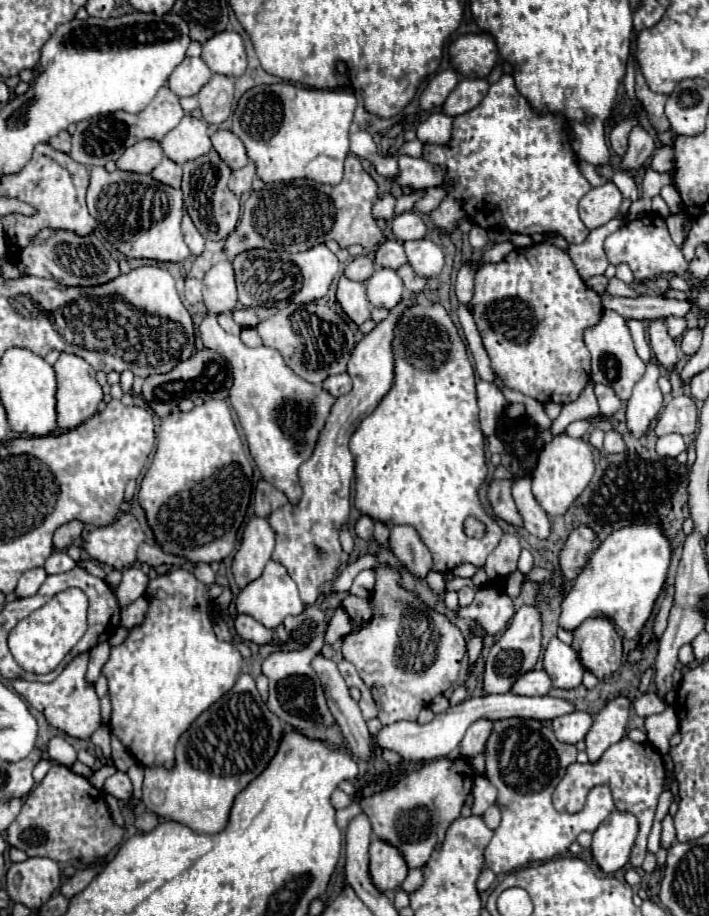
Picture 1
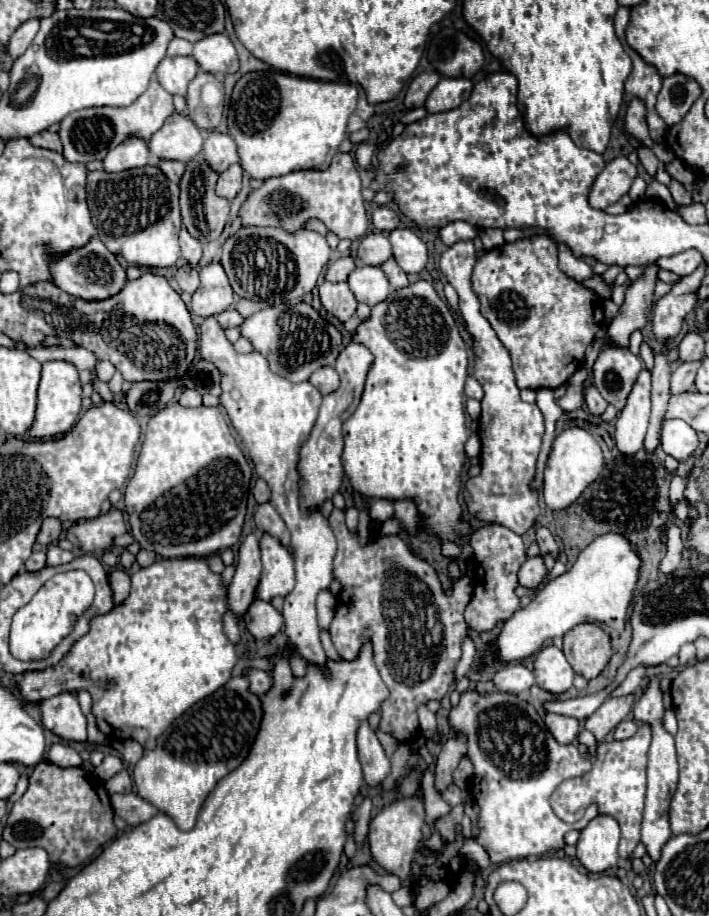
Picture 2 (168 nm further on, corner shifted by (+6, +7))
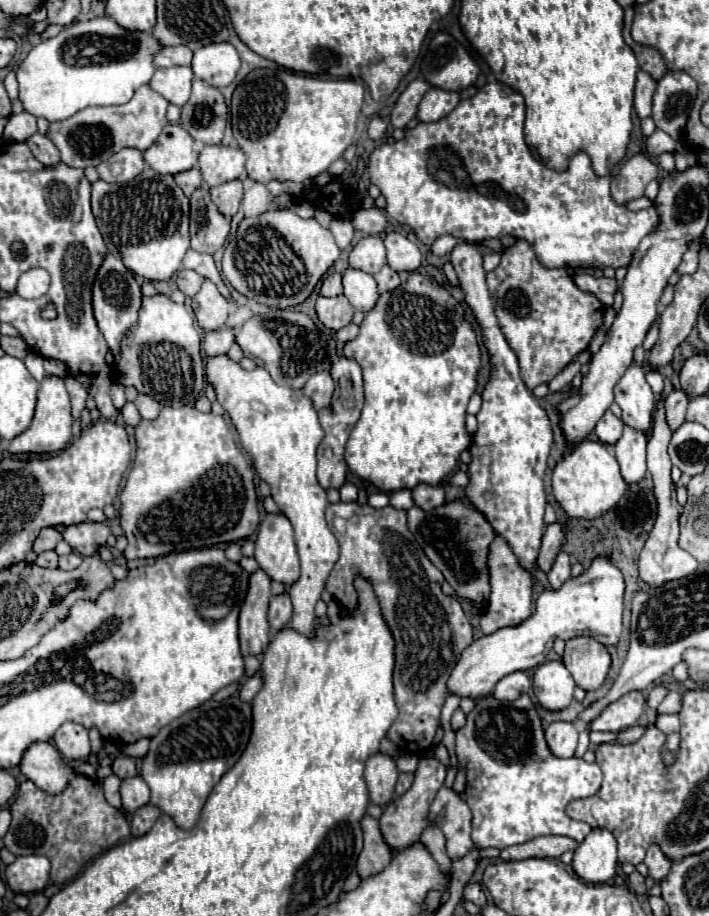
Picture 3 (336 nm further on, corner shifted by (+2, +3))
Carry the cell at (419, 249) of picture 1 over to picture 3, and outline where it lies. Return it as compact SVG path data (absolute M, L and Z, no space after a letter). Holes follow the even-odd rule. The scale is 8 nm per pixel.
M388 233L384 237L384 245L386 245L386 257L388 257L388 265L392 269L400 271L416 271L420 267L420 251L416 247L416 243L412 243L408 237L400 235L400 233Z

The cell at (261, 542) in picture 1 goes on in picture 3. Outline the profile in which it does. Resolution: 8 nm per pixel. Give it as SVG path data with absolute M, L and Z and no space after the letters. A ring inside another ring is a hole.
M262 569L254 571L238 621L242 655L260 655L270 641L270 625L266 617L270 597L270 577Z

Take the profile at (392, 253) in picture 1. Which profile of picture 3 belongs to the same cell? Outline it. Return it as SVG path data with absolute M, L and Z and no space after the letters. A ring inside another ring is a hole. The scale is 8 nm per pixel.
M376 235L360 239L350 251L348 263L352 269L360 269L370 275L378 273L386 265L386 247L382 239Z

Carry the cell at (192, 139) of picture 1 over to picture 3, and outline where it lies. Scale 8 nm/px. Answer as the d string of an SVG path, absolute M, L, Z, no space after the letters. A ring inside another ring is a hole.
M170 123L162 129L158 141L144 151L144 161L156 173L182 173L198 163L198 147L186 129Z

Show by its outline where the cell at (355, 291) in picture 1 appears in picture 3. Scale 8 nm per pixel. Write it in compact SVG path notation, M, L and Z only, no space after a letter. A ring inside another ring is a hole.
M344 295L338 297L318 297L316 301L316 313L318 319L322 321L324 327L338 331L342 327L346 327L352 321L354 309L348 303L348 299Z

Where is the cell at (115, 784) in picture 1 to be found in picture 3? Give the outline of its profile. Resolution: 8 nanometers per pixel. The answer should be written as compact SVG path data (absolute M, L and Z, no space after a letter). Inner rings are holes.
M140 775L124 779L120 785L120 795L122 795L122 809L130 813L150 801L150 789Z

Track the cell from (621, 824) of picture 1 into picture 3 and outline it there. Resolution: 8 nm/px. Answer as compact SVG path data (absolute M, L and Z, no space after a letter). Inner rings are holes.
M592 829L574 851L572 867L586 883L606 883L616 873L616 839L606 829Z

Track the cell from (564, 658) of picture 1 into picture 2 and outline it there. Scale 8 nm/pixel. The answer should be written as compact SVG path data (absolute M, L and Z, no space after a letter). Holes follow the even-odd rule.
M554 645L540 649L534 661L534 673L536 673L536 683L550 693L564 693L566 689L570 689L576 675L570 663L566 661L562 649Z

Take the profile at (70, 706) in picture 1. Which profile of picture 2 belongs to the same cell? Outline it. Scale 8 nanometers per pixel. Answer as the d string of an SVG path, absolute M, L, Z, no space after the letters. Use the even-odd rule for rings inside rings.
M60 693L40 701L42 725L66 741L86 741L86 717L76 693Z

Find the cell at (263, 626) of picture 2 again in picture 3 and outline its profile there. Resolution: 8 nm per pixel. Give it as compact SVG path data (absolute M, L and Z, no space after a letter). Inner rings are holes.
M288 591L272 597L270 611L268 611L268 621L272 631L280 631L282 627L286 627L290 617L292 617L292 601L288 597Z

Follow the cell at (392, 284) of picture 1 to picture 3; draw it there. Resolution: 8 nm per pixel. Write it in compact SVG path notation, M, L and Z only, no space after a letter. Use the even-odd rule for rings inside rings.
M346 269L342 273L342 293L344 297L348 297L350 305L354 309L360 309L364 313L368 313L376 301L378 301L378 287L372 275L364 273L364 271L356 271L356 269Z

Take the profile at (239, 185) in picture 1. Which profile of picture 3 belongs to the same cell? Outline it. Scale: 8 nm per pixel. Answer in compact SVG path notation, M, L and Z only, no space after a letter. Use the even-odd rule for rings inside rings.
M230 181L218 187L210 189L210 197L214 205L224 213L224 217L232 217L238 211L238 205L242 201L242 181Z

